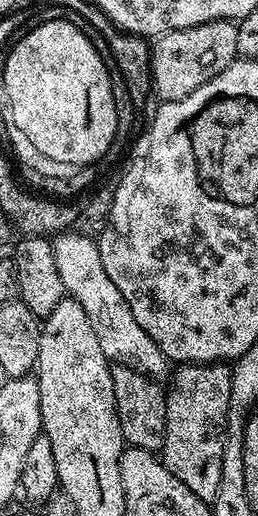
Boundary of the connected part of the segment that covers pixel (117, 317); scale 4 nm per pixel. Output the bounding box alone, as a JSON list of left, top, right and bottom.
[52,229,171,377]

